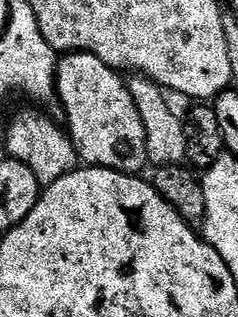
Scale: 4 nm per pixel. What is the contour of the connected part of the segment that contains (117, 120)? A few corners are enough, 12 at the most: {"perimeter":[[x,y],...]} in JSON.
{"perimeter":[[69,52],[54,81],[85,165],[140,174],[146,126],[125,77]]}

